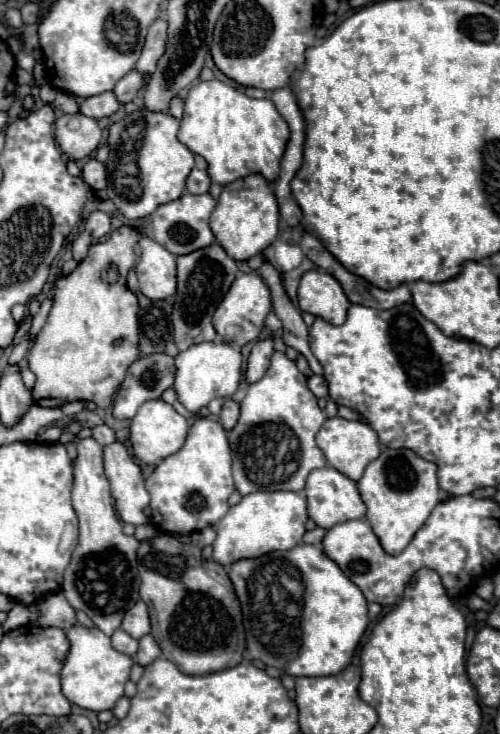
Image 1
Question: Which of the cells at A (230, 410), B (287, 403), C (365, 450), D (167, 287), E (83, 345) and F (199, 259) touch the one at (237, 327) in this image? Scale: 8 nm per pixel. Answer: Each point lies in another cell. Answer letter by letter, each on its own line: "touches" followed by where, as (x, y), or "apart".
A: apart
B: apart
C: apart
D: apart
E: apart
F: touches (219, 303)

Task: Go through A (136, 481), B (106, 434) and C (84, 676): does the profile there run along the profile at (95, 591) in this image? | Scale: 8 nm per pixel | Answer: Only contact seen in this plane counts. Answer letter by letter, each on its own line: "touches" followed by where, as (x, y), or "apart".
A: touches (109, 488)
B: touches (97, 440)
C: touches (101, 631)

